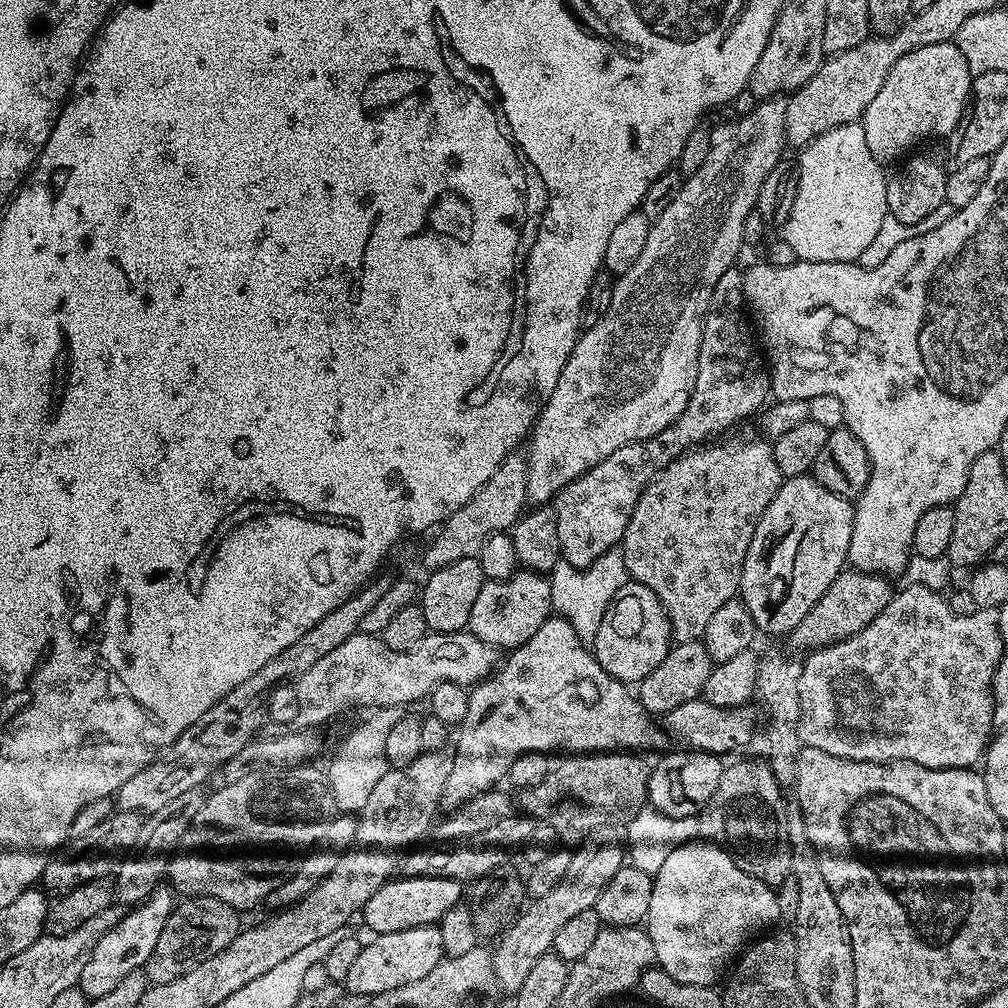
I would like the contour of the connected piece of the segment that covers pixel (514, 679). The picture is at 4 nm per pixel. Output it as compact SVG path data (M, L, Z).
M549 616L546 622L542 622L542 626L538 626L534 638L511 649L505 656L508 657L499 661L492 675L469 691L470 707L454 736L456 748L452 752L450 778L446 778L442 801L445 809L460 808L470 798L493 791L499 785L496 783L507 777L510 766L514 766L514 758L527 752L553 754L561 748L564 754L591 754L644 750L640 748L652 748L663 742L665 733L640 705L637 693L629 685L602 670L591 647L583 644L578 634L574 634L574 626L570 626L570 622L563 616Z

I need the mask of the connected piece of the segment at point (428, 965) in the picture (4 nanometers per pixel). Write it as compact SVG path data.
M427 924L410 930L394 930L394 934L373 935L369 944L361 947L350 974L342 981L345 989L363 996L386 994L386 990L398 990L398 986L410 986L425 974L430 974L440 960L445 959L442 934L439 927Z

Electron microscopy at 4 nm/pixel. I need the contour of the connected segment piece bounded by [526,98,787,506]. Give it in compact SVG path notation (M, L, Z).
M780 98L759 101L756 108L750 110L750 114L741 116L735 121L737 123L736 129L725 140L717 139L713 143L710 154L706 154L706 162L702 162L702 166L698 166L698 170L685 179L682 190L678 190L678 198L674 198L674 202L670 202L670 207L657 220L652 221L652 229L646 238L646 246L642 249L638 262L634 262L634 266L630 266L630 270L623 272L613 283L610 306L602 313L600 321L594 326L584 328L581 331L580 339L576 341L574 350L558 378L558 386L554 386L554 394L550 394L550 398L544 403L539 418L532 425L530 439L526 444L526 449L528 448L528 452L526 451L528 461L526 490L528 491L528 499L533 505L544 506L555 501L556 495L567 484L574 482L594 466L598 466L598 462L610 458L610 454L614 454L614 450L618 450L635 440L654 438L654 434L666 430L666 426L670 426L686 410L686 406L690 402L690 394L694 390L694 382L698 378L698 354L702 342L704 315L708 312L708 303L710 302L710 294L714 290L714 282L718 282L718 278L722 278L722 274L726 274L726 270L730 270L737 263L736 255L739 254L740 248L745 247L742 226L746 222L746 214L754 211L758 190L762 186L766 174L770 174L770 170L774 170L776 163L785 155L786 108L787 103Z

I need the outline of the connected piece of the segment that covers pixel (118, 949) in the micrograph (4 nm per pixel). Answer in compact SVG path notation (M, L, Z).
M157 886L148 897L125 911L122 922L118 926L110 926L102 938L98 938L98 946L90 950L90 958L86 958L86 966L82 966L78 987L89 1000L102 998L102 994L110 994L122 978L131 972L139 972L150 958L150 954L162 935L162 926L166 926L166 918L170 918L174 907L174 892L171 887Z

